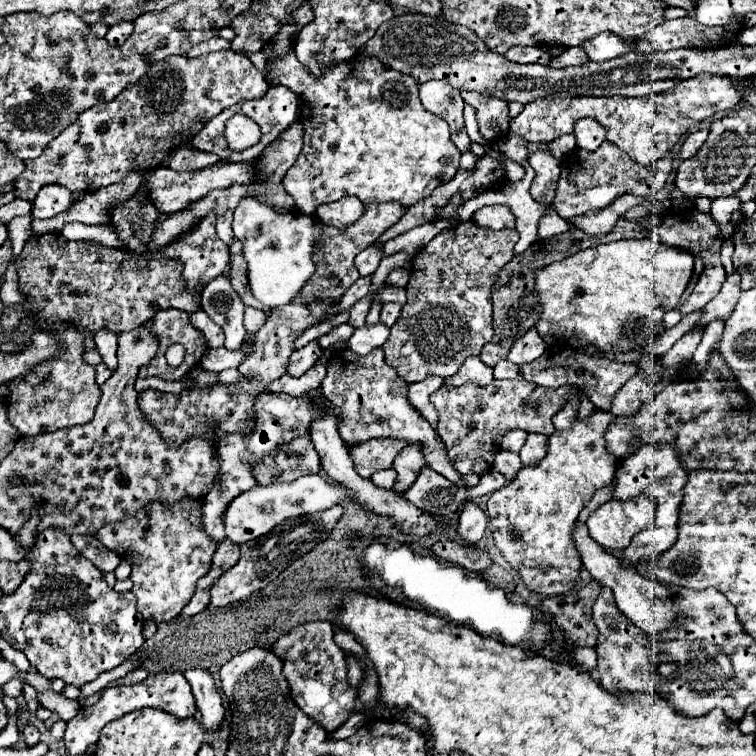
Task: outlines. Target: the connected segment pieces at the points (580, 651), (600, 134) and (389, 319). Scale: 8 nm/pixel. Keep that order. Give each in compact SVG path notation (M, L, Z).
M574 648L572 650L574 660L588 672L596 670L596 650L594 648Z
M580 120L574 124L574 136L576 136L576 148L582 148L582 150L588 150L588 152L594 152L606 138L604 138L604 130L600 128L598 122L594 120Z
M386 302L384 304L384 308L382 308L382 314L380 314L380 322L382 324L386 324L388 328L398 320L398 316L400 316L400 304L392 304L392 302Z

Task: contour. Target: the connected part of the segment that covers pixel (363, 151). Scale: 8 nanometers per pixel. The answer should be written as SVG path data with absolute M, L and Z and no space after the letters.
M294 54L282 60L266 60L266 72L268 84L282 84L294 90L302 104L298 122L304 126L304 148L282 180L302 214L314 214L320 204L340 200L342 196L358 196L364 204L400 202L404 208L410 208L428 198L434 188L454 178L460 152L450 140L448 124L440 116L424 110L418 98L418 84L412 76L392 68L386 70L376 56L362 54L354 56L354 60L334 64L334 68L326 68L320 78L306 72L306 66Z

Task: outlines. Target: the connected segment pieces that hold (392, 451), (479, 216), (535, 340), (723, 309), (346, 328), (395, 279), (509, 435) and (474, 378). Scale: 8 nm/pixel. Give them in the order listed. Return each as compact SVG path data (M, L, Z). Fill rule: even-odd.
M374 438L366 444L350 446L350 458L354 460L354 468L360 476L370 478L374 472L392 468L392 462L396 454L406 448L408 444L402 440L390 440L390 438Z
M484 206L474 214L474 222L490 230L502 230L502 228L514 228L516 218L508 206Z
M532 328L528 334L524 334L510 350L508 354L508 360L514 362L514 364L528 364L528 362L534 362L536 358L540 358L546 350L546 344L544 340L538 336L538 332Z
M732 272L726 278L720 294L712 302L706 304L706 308L704 308L702 316L700 316L700 320L696 322L696 326L704 326L706 328L714 320L726 322L726 316L730 316L730 312L734 310L734 304L738 304L740 292L742 292L740 290L740 274L738 272Z
M340 324L340 326L332 328L328 334L316 338L316 342L318 342L318 346L320 346L322 350L326 350L330 344L334 344L334 342L338 342L338 340L346 342L346 340L352 336L352 332L354 332L354 328L352 328L350 324Z
M400 268L393 270L386 279L386 282L395 286L406 287L409 278L410 272L408 273L406 269Z
M510 430L506 432L506 436L502 436L502 448L504 450L512 450L512 452L520 452L522 444L526 442L526 432L524 430Z
M470 356L470 360L466 360L462 364L458 374L454 374L450 380L444 380L444 384L446 386L462 386L466 382L472 382L472 384L478 384L478 386L486 386L492 380L494 380L492 368L488 368L478 356Z

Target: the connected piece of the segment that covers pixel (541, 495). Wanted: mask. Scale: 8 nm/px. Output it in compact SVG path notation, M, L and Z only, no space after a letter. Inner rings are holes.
M572 396L566 400L566 406L554 416L556 430L552 436L548 436L546 456L530 466L524 466L518 472L516 480L496 490L486 502L488 528L494 536L496 546L500 548L504 558L518 570L524 584L532 592L538 592L544 596L566 594L574 588L578 580L578 570L580 570L580 558L572 538L576 518L580 510L588 504L592 494L600 488L606 488L612 482L614 472L618 468L618 458L606 452L606 440L604 440L606 428L610 426L610 420L614 420L614 416L610 416L610 412L596 410L586 418L578 418L578 404L580 404L580 398Z

